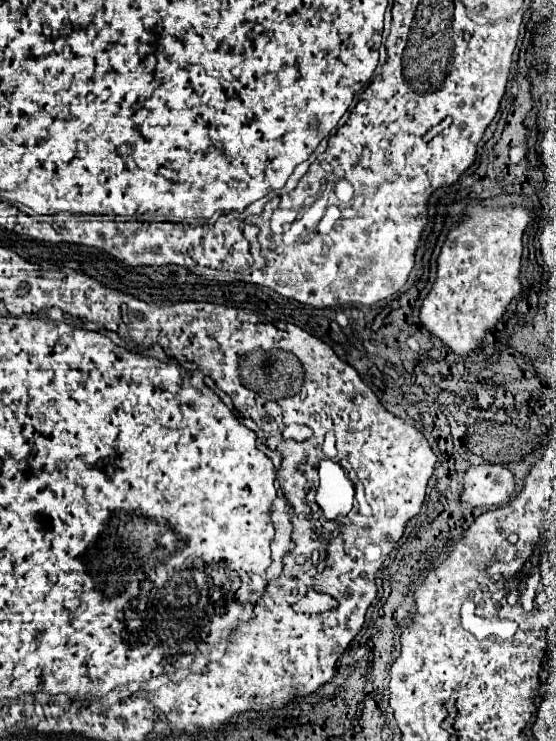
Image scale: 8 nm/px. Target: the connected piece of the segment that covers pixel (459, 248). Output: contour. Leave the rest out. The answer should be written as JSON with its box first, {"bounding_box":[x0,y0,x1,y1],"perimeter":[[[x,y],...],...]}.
{"bounding_box":[420,205,530,355],"perimeter":[[[472,205],[468,207],[468,211],[470,213],[460,221],[460,225],[452,229],[450,235],[446,237],[446,243],[438,257],[436,283],[420,311],[422,325],[430,333],[440,337],[444,345],[458,355],[468,355],[476,351],[482,345],[484,333],[500,321],[510,301],[520,295],[522,285],[518,281],[518,275],[520,275],[520,257],[522,257],[522,233],[530,221],[530,215],[524,207],[506,207],[504,211],[500,211],[482,205]]]}

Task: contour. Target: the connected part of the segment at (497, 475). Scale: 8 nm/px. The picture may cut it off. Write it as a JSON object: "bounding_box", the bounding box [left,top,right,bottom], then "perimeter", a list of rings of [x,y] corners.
{"bounding_box":[460,465,514,507],"perimeter":[[[472,465],[464,473],[460,501],[468,507],[494,507],[514,495],[514,477],[502,465]]]}

